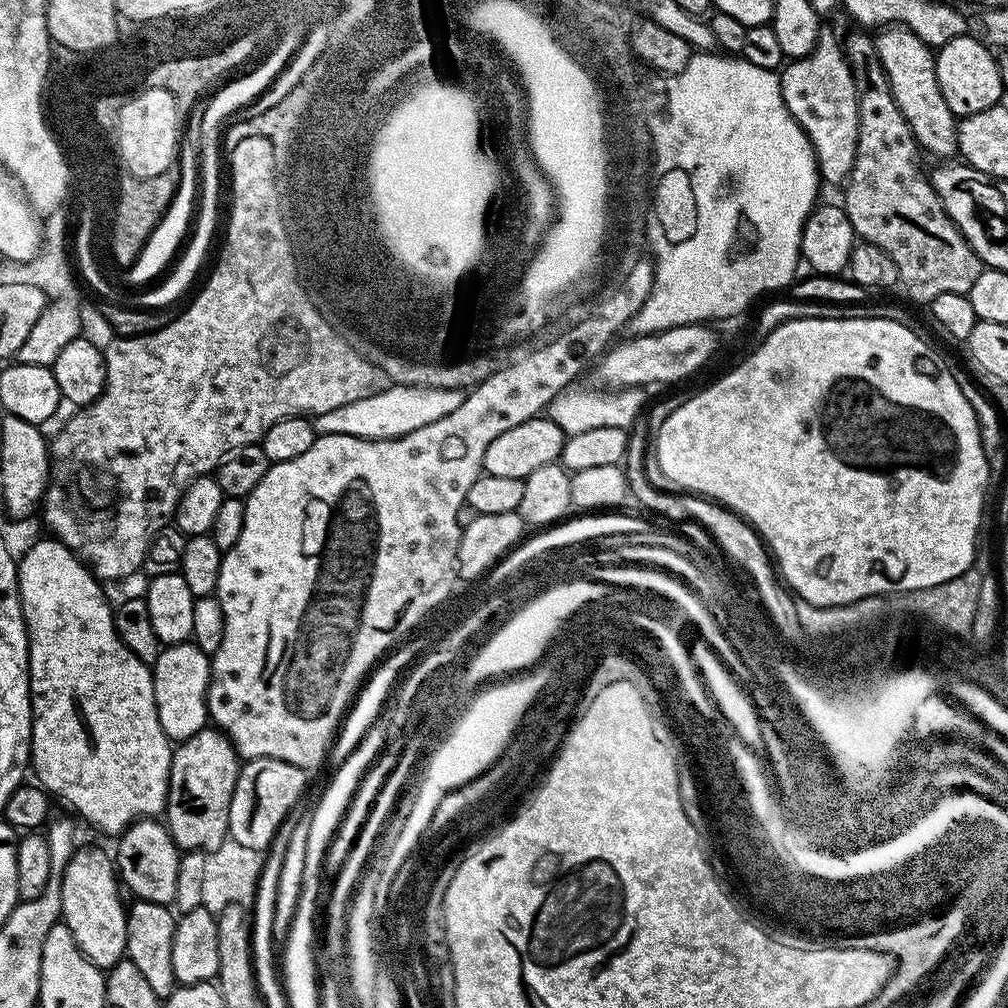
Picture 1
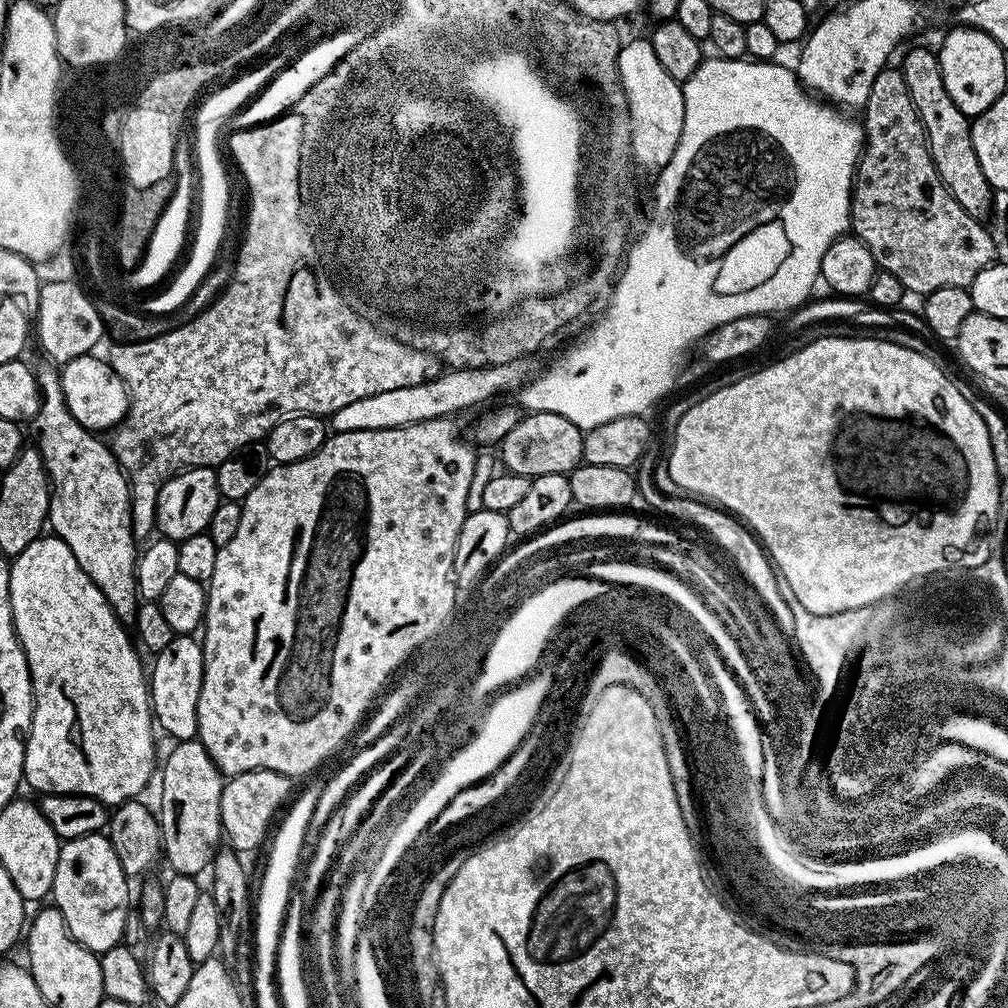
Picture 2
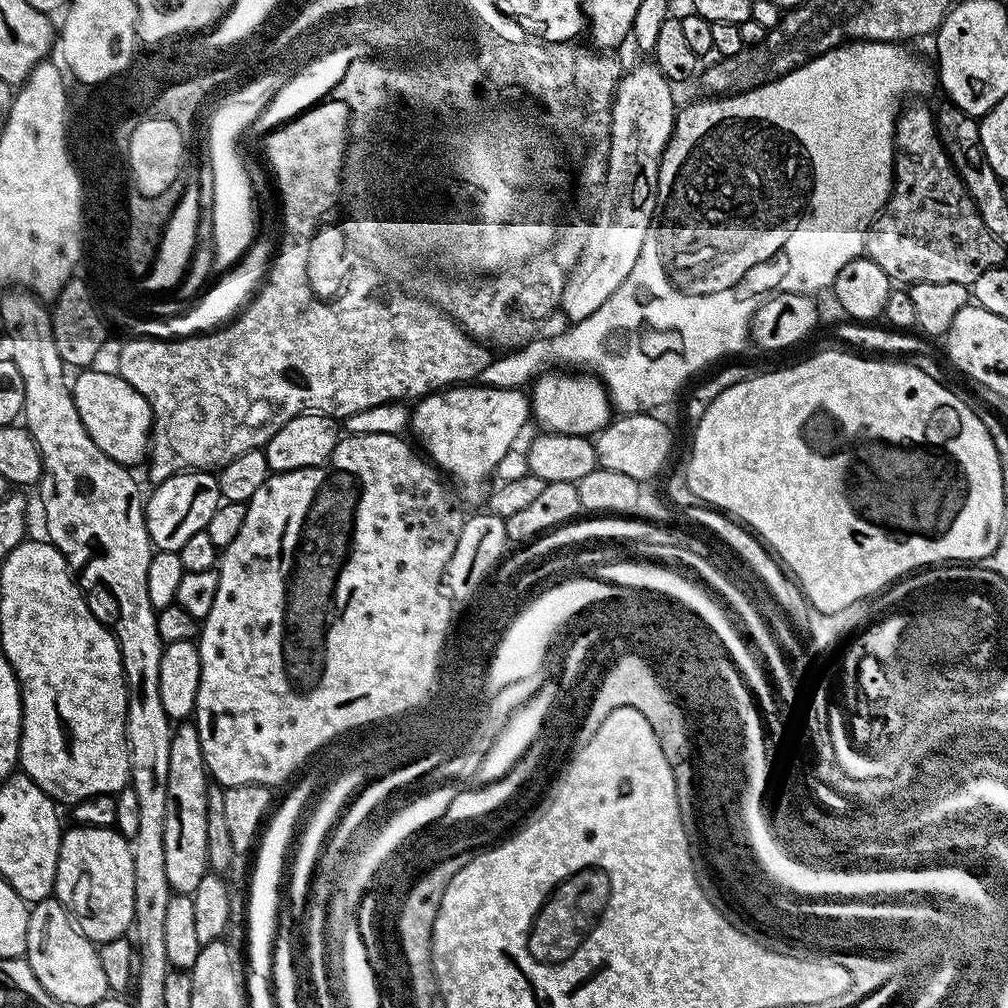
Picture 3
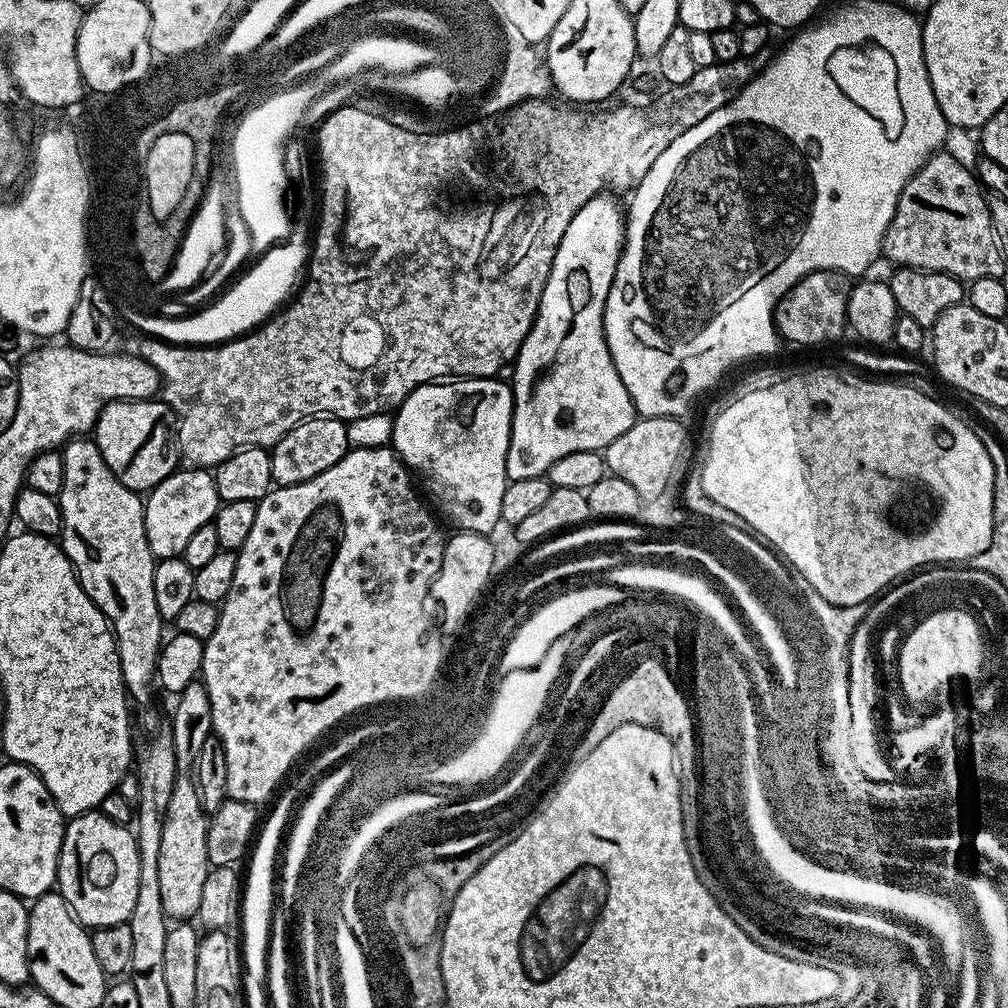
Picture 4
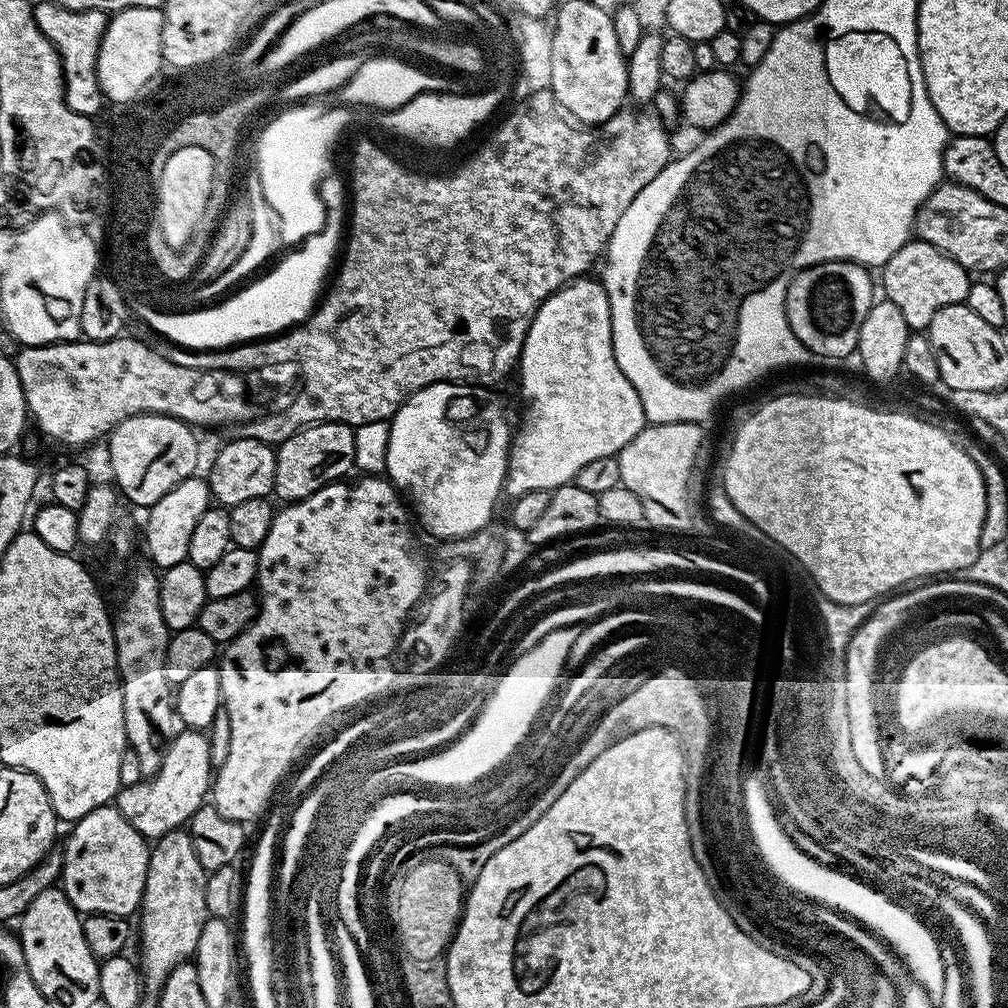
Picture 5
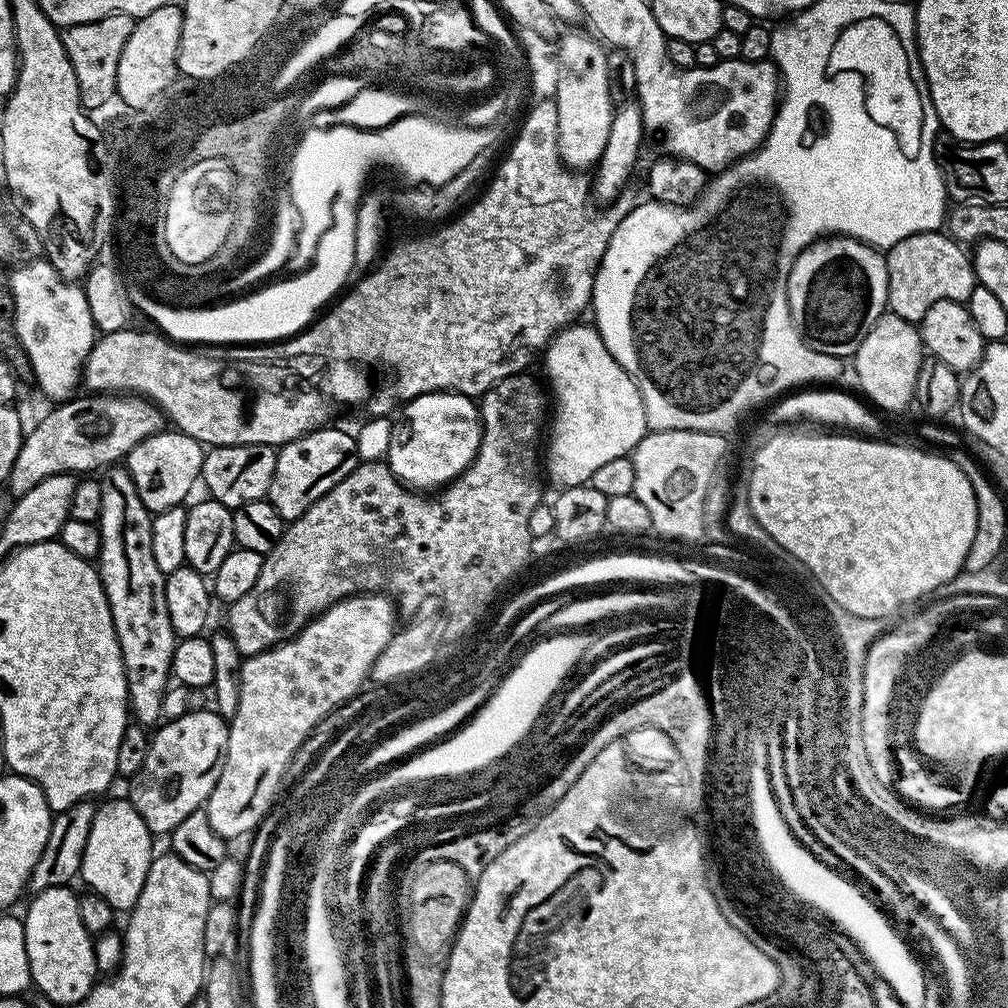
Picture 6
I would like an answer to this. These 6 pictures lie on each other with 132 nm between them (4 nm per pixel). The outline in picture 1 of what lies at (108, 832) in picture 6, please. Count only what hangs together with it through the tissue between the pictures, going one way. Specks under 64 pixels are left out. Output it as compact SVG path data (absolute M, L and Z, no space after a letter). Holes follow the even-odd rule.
M77 847L76 853L64 868L62 878L62 922L74 934L84 956L95 968L107 970L125 959L126 915L125 901L120 901L121 885L118 883L114 860L100 848Z

